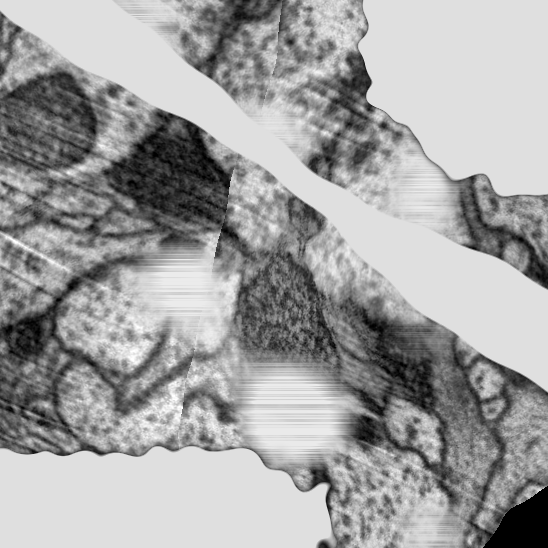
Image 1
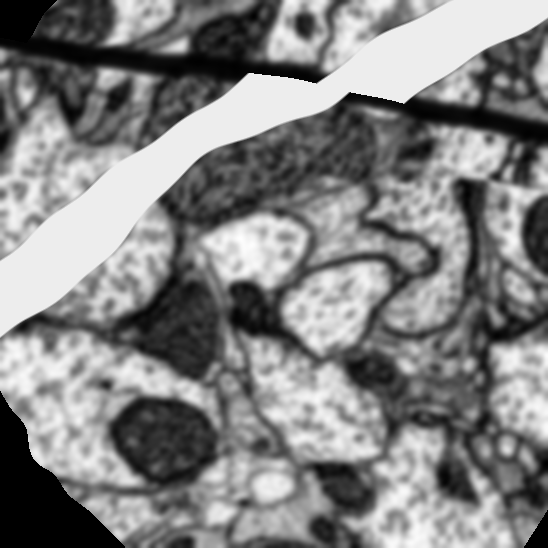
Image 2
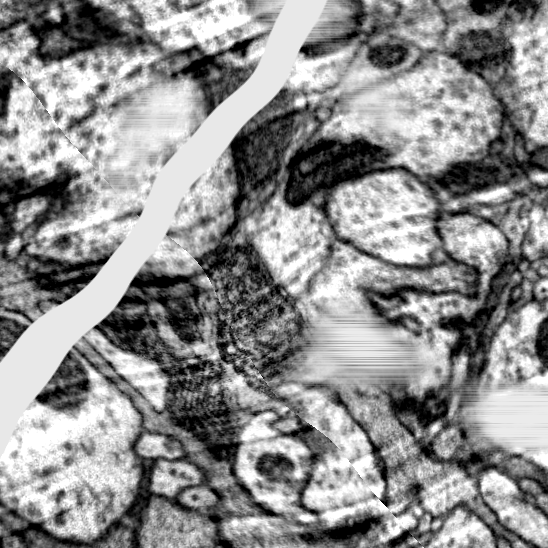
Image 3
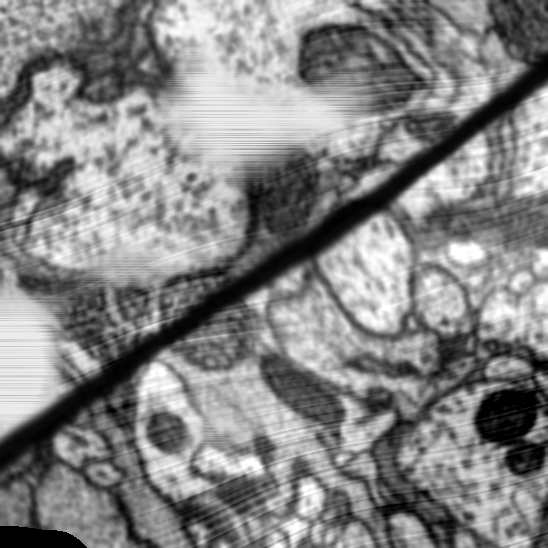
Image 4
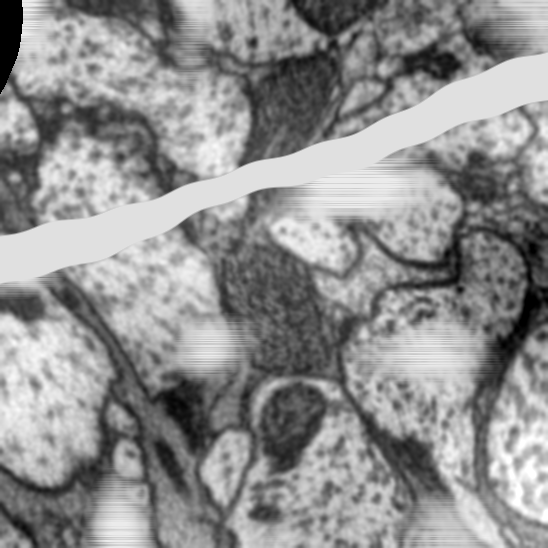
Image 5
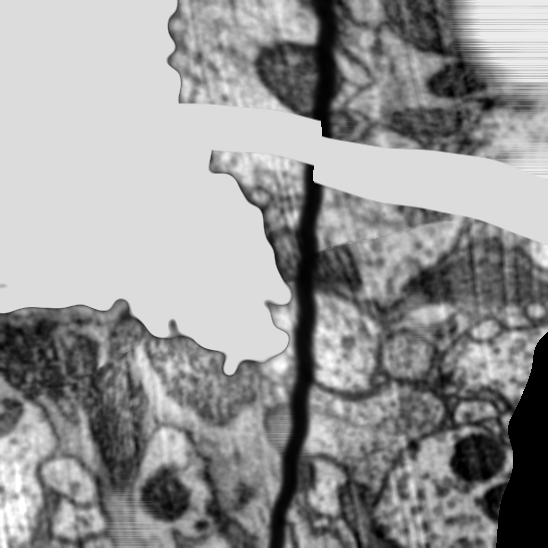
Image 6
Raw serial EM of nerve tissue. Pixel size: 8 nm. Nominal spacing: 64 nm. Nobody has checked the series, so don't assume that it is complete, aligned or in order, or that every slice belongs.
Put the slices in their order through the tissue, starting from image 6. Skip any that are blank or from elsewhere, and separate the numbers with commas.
6, 4, 3, 2, 1, 5

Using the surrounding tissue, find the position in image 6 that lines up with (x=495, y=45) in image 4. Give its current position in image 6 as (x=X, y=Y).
(x=387, y=42)

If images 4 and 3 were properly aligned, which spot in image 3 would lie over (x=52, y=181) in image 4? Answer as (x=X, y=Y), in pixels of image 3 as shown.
(x=52, y=187)

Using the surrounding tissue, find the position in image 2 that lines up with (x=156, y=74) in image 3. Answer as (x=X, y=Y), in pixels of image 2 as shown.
(x=85, y=306)

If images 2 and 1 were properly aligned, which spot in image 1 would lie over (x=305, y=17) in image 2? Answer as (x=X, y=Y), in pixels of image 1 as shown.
(x=414, y=434)

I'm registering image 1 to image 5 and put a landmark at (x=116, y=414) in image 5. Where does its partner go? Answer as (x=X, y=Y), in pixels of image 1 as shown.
(x=520, y=248)

